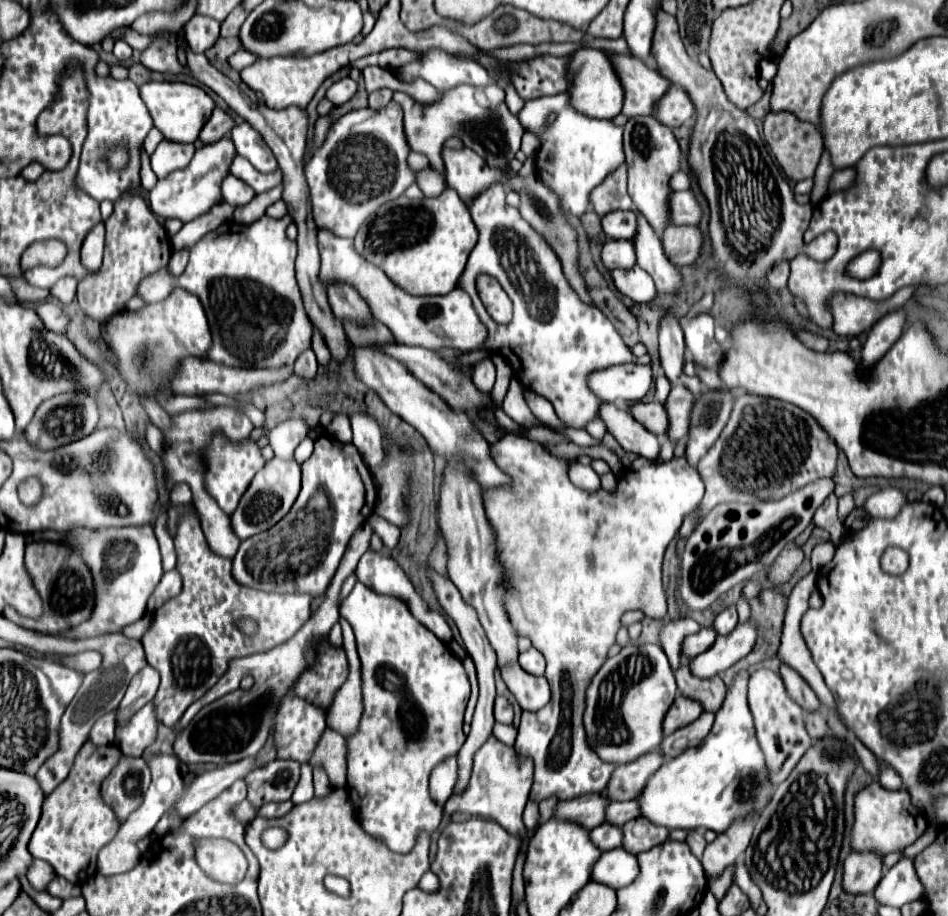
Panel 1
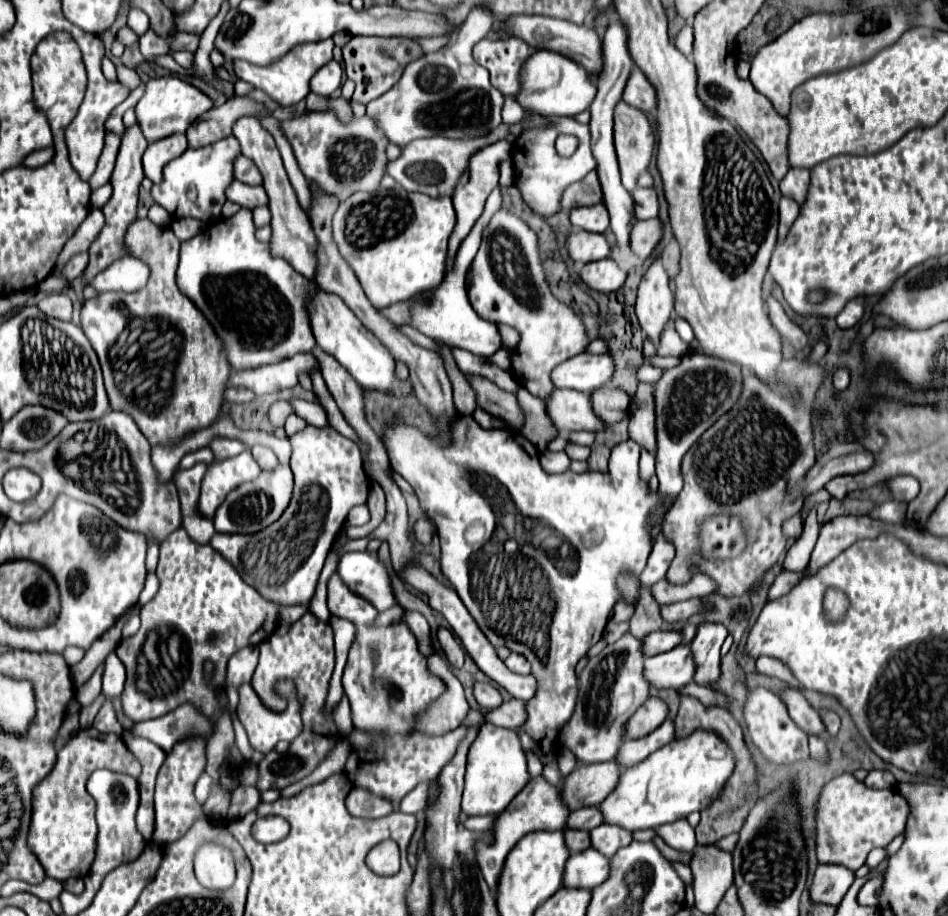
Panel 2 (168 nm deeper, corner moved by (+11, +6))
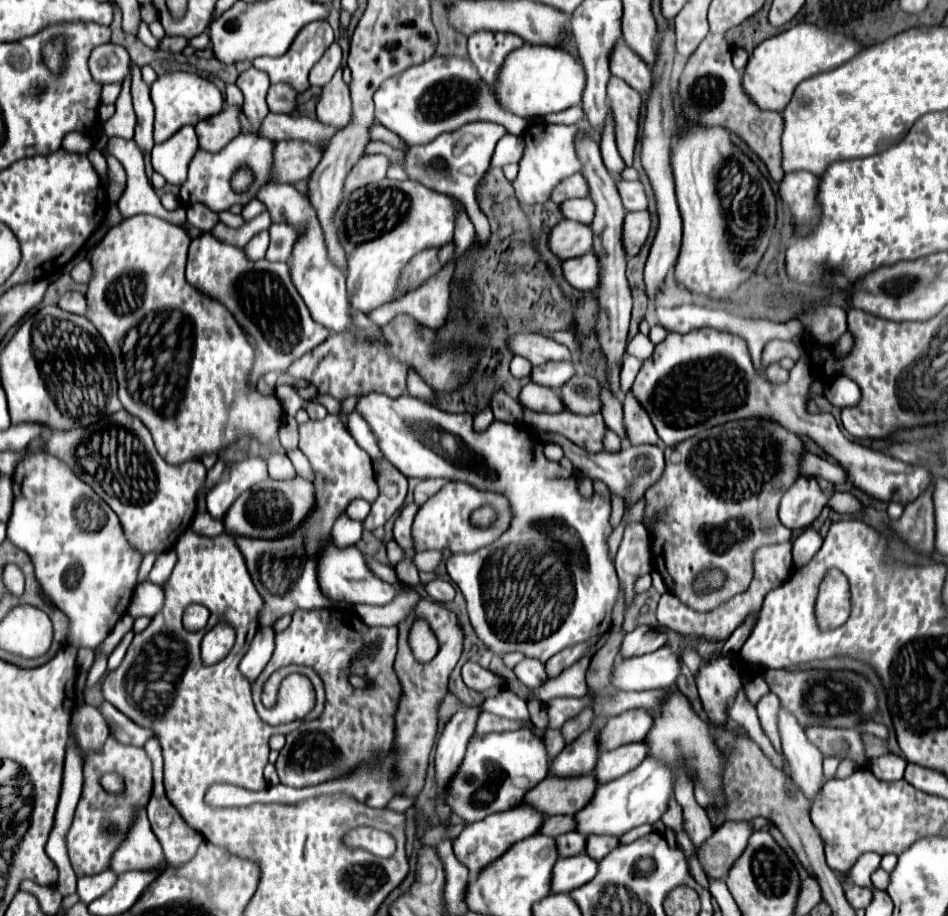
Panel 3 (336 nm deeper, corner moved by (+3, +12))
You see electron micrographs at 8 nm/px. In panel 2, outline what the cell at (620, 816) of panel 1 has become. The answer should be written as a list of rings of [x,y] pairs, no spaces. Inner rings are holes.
[[[586,806],[574,810],[568,818],[568,828],[576,828],[576,830],[592,830],[600,824],[604,824],[604,816],[598,806]]]

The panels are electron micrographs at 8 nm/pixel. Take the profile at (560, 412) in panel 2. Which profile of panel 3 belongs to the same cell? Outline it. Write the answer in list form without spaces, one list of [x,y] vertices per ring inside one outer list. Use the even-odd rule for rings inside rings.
[[[528,382],[522,388],[518,402],[526,408],[532,408],[534,412],[562,412],[564,410],[564,404],[558,392],[554,392],[552,388],[534,384],[534,382]]]

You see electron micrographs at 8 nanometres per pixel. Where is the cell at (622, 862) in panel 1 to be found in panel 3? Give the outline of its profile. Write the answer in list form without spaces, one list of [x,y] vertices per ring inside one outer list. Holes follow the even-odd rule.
[[[586,854],[560,858],[556,868],[552,870],[552,892],[554,894],[568,894],[574,888],[590,882],[592,876],[598,872],[598,862]]]

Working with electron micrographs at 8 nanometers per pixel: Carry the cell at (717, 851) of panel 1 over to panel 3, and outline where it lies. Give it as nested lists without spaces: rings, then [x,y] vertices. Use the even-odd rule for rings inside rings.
[[[780,710],[778,728],[780,728],[780,738],[782,738],[782,750],[786,752],[786,758],[790,762],[792,780],[804,792],[808,802],[814,804],[824,784],[822,782],[824,780],[822,754],[806,738],[798,720],[788,710]]]

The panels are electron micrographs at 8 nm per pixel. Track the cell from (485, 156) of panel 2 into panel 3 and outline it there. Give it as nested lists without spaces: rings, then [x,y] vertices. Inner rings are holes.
[[[504,134],[496,144],[492,166],[506,166],[510,162],[518,162],[522,152],[524,152],[524,140],[514,134]]]

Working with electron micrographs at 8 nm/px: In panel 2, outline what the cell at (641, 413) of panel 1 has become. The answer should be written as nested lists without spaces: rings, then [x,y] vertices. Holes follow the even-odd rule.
[[[604,386],[592,392],[592,406],[594,412],[608,424],[616,424],[624,420],[630,412],[630,396],[624,390]]]

